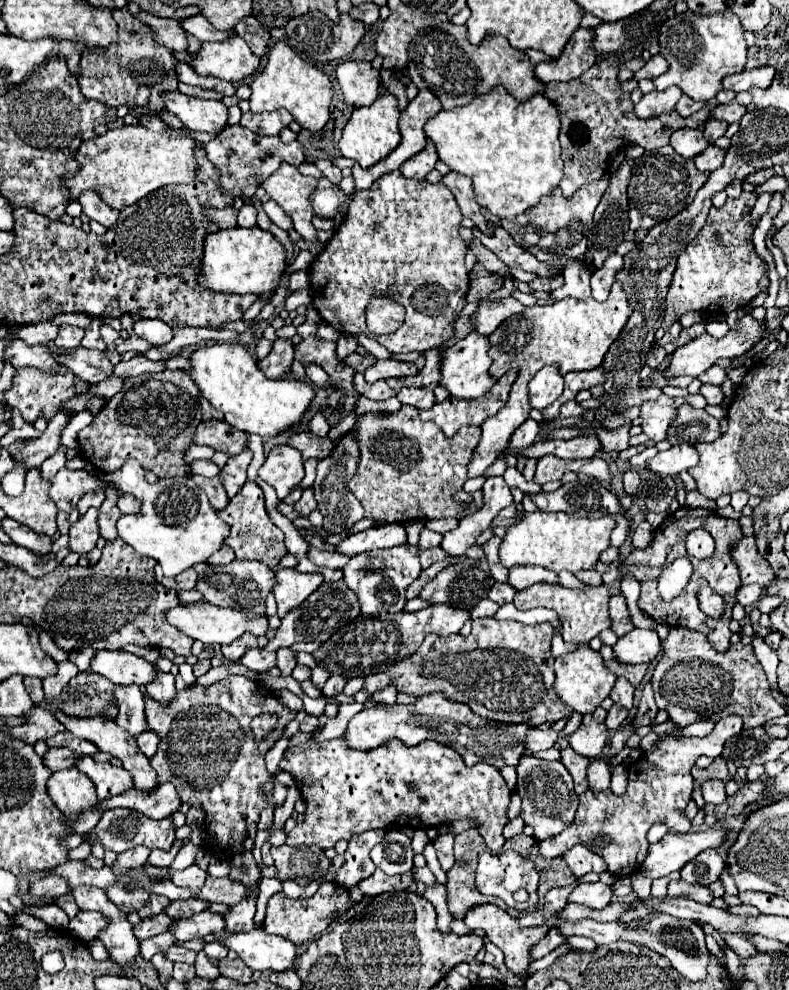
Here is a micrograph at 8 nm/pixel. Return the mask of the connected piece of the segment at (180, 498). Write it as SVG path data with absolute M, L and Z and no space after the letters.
M130 460L114 474L108 474L110 482L116 484L122 492L140 500L138 514L122 514L118 518L118 536L126 540L138 554L154 558L166 576L178 576L186 568L206 562L224 542L230 528L224 520L218 518L216 510L208 502L208 496L196 486L196 482L186 478L160 478L150 484L146 480L144 468Z

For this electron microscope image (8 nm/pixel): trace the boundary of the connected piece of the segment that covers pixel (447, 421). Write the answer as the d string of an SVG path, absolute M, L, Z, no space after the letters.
M508 370L502 378L496 380L490 392L474 400L456 400L448 396L444 402L434 404L428 410L420 410L420 418L424 422L430 420L438 424L438 428L442 428L446 438L452 438L462 426L470 426L470 424L480 426L486 418L494 416L504 406L516 376L518 374L514 370Z

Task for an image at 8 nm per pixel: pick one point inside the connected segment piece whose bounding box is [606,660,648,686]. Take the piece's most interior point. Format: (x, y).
(634, 674)

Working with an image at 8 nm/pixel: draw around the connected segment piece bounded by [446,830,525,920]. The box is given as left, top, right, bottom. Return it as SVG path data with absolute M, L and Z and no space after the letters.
M464 830L456 836L454 842L454 856L456 864L450 872L446 872L446 890L448 890L448 910L456 920L462 920L464 914L476 904L496 904L506 910L511 916L520 918L525 911L519 912L510 908L496 896L484 896L476 890L474 872L476 872L476 856L480 850L486 850L486 842L478 834L478 830Z

